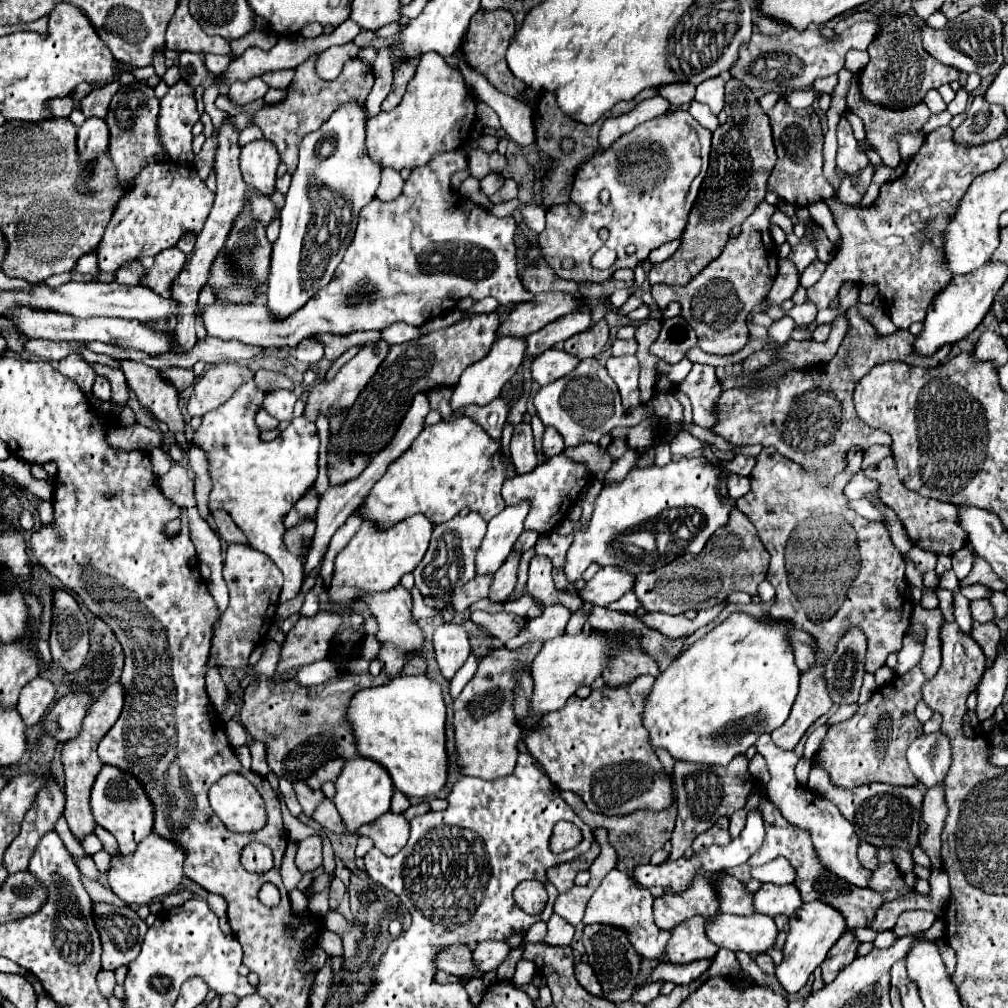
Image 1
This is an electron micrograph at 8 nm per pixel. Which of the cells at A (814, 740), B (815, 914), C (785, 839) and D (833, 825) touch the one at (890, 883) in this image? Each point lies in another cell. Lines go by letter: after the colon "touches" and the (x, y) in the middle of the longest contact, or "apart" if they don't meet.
A: apart
B: apart
C: touches (878, 891)
D: touches (870, 877)

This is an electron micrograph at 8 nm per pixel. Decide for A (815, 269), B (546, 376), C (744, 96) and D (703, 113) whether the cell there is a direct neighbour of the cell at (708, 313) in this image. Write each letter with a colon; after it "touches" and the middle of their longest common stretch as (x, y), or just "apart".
A: apart
B: apart
C: touches (695, 274)
D: apart

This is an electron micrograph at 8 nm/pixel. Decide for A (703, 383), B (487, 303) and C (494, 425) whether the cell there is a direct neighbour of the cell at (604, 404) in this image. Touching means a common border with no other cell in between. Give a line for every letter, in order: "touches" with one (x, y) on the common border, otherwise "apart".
A: apart
B: apart
C: apart

